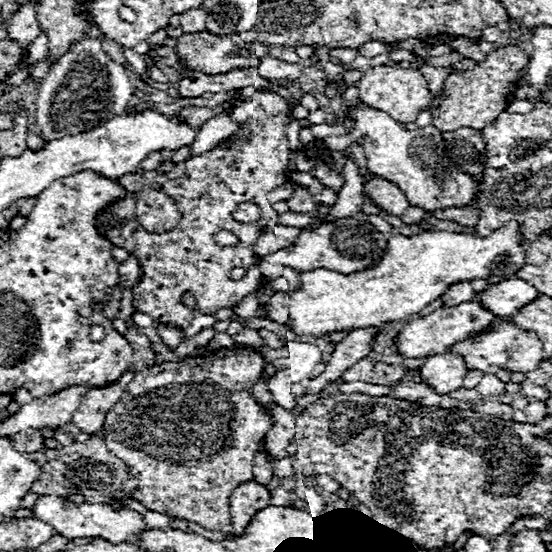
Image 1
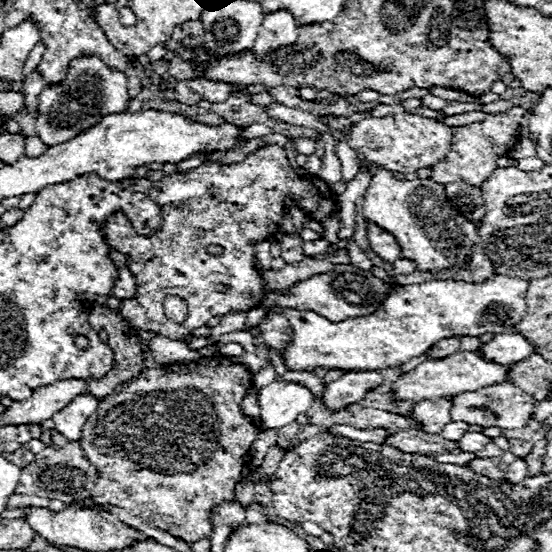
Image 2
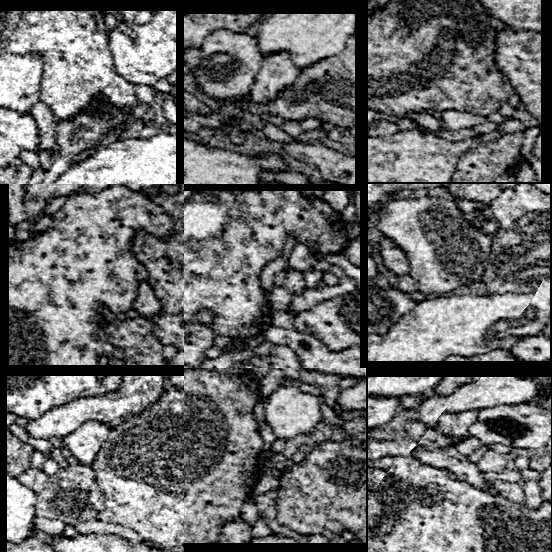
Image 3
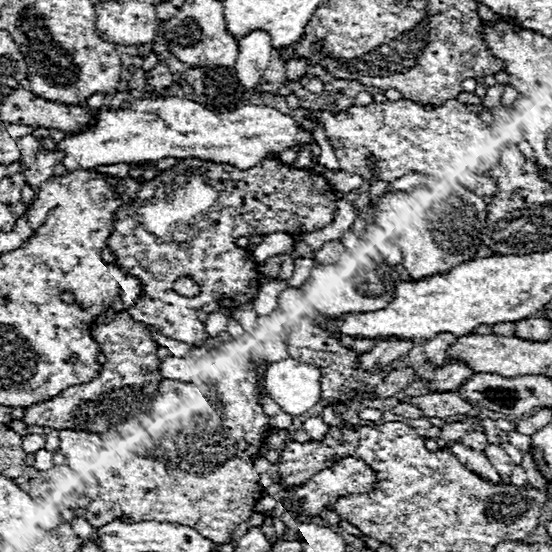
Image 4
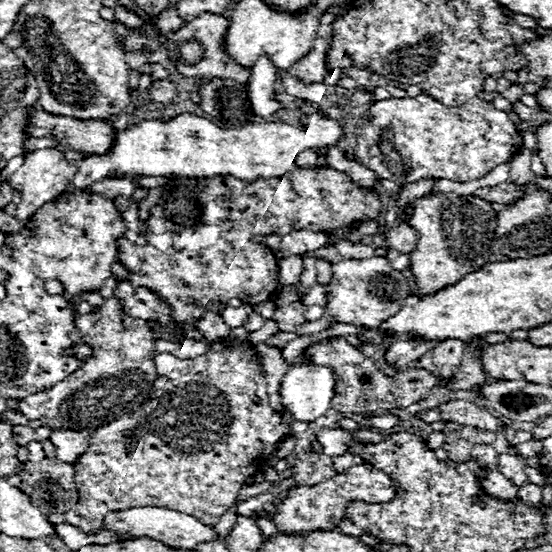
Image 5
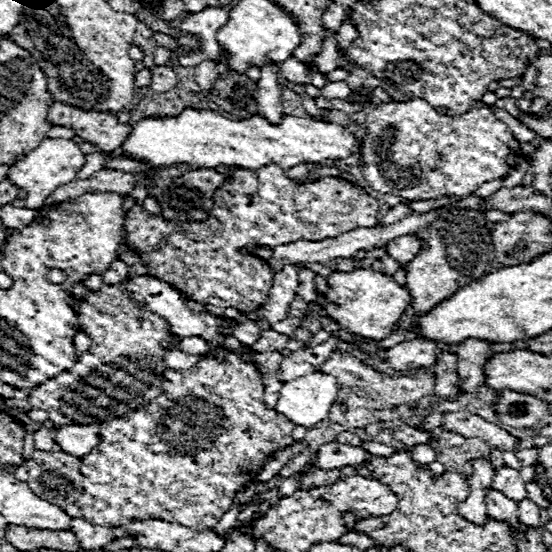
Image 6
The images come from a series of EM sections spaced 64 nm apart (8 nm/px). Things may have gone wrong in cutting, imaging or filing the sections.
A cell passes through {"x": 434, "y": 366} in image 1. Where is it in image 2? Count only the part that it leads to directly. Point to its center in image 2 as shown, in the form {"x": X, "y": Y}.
{"x": 434, "y": 416}

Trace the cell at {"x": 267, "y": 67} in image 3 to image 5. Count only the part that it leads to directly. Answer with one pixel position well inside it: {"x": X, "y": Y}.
{"x": 262, "y": 87}

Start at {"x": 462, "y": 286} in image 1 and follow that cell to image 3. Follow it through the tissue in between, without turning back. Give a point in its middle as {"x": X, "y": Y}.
{"x": 451, "y": 383}

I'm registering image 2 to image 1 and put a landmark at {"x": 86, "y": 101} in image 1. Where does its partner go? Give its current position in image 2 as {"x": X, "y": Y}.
{"x": 84, "y": 105}

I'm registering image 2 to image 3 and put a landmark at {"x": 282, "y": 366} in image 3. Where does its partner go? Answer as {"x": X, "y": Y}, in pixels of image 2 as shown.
{"x": 281, "y": 340}

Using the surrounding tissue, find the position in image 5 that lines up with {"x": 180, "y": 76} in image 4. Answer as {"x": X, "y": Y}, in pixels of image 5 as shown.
{"x": 189, "y": 91}

